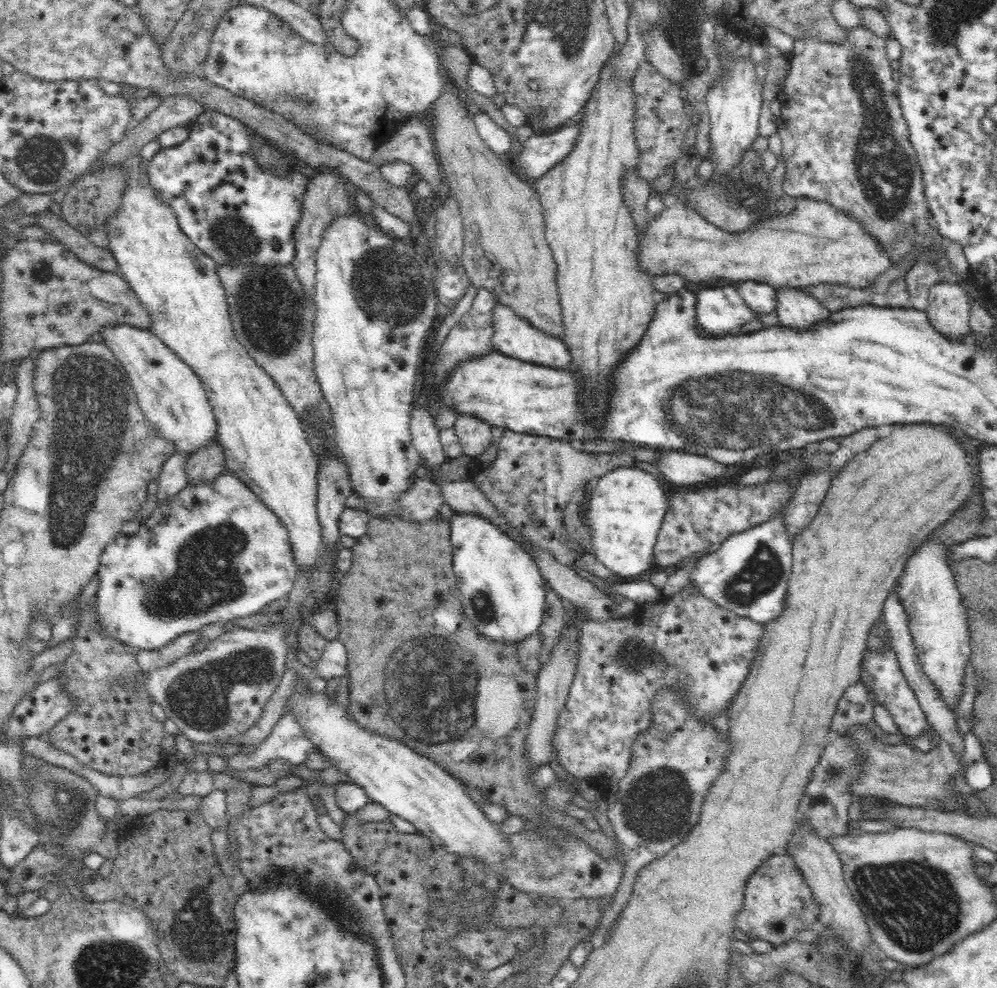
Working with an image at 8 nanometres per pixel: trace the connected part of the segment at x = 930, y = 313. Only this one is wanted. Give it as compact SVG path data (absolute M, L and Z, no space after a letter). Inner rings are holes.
M938 282L930 287L925 314L938 332L950 339L961 339L971 331L969 316L973 304L968 286Z

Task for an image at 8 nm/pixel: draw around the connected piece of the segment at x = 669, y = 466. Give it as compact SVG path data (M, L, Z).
M675 450L661 451L660 459L655 465L668 482L678 486L692 486L692 484L698 484L698 482L706 482L706 480L718 478L718 476L724 476L724 472L726 472L726 464L716 462L705 456Z

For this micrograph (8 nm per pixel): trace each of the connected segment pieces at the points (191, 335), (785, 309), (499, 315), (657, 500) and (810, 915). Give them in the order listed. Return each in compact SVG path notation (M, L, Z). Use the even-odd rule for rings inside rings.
M138 156L126 163L126 166L124 166L124 173L127 174L127 186L122 196L122 204L120 204L118 212L116 212L116 214L112 214L112 216L106 220L105 231L109 238L110 251L112 252L114 259L117 261L117 272L121 274L125 281L130 285L130 288L132 288L136 293L136 296L140 299L142 306L148 310L150 315L150 326L148 329L152 331L152 334L155 334L174 354L177 354L186 364L188 364L188 366L192 368L202 381L202 386L205 394L207 395L207 400L212 407L214 416L216 417L219 442L221 442L225 454L225 469L234 473L238 478L240 478L240 480L243 480L245 485L248 488L251 488L258 495L258 498L260 498L260 500L262 500L262 502L264 502L264 504L268 506L276 516L278 516L280 521L286 525L296 568L298 570L306 570L309 575L311 570L314 567L317 567L321 556L325 553L325 546L322 542L320 521L317 517L317 454L310 446L309 440L307 439L307 432L305 431L299 414L294 410L294 408L292 408L292 405L288 403L288 400L284 397L281 388L276 386L276 381L252 358L252 355L249 354L249 352L236 338L228 310L229 306L225 295L225 288L218 276L218 266L216 265L216 262L204 254L202 250L199 250L198 246L194 246L194 243L180 228L176 215L169 207L169 204L165 202L164 198L162 198L157 191L152 191L152 187L150 187L150 177L148 177L147 174L148 166L149 165L144 165L144 163L142 163L142 158Z
M792 287L777 289L777 305L772 319L777 324L798 329L811 329L817 322L827 319L831 312L814 296Z
M497 303L492 310L492 321L494 321L492 324L494 325L494 334L492 334L494 350L524 362L532 362L558 370L568 369L572 357L570 357L570 351L561 337L549 335L543 330L534 328L528 321L520 318L509 306L500 303Z
M621 466L607 472L593 482L593 488L586 496L584 509L585 524L591 536L591 552L608 570L622 578L638 576L644 570L655 568L654 545L659 535L664 513L667 509L668 494L655 476L636 466Z
M783 848L772 853L748 878L744 906L736 917L737 928L750 939L762 939L778 946L793 940L799 930L818 928L819 906L794 859Z

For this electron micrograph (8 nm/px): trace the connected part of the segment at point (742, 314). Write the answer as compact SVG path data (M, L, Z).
M731 285L725 287L702 288L695 294L697 324L702 331L706 331L711 336L724 336L724 334L737 334L738 329L747 322L750 322L756 314L746 301L740 296L738 289Z

